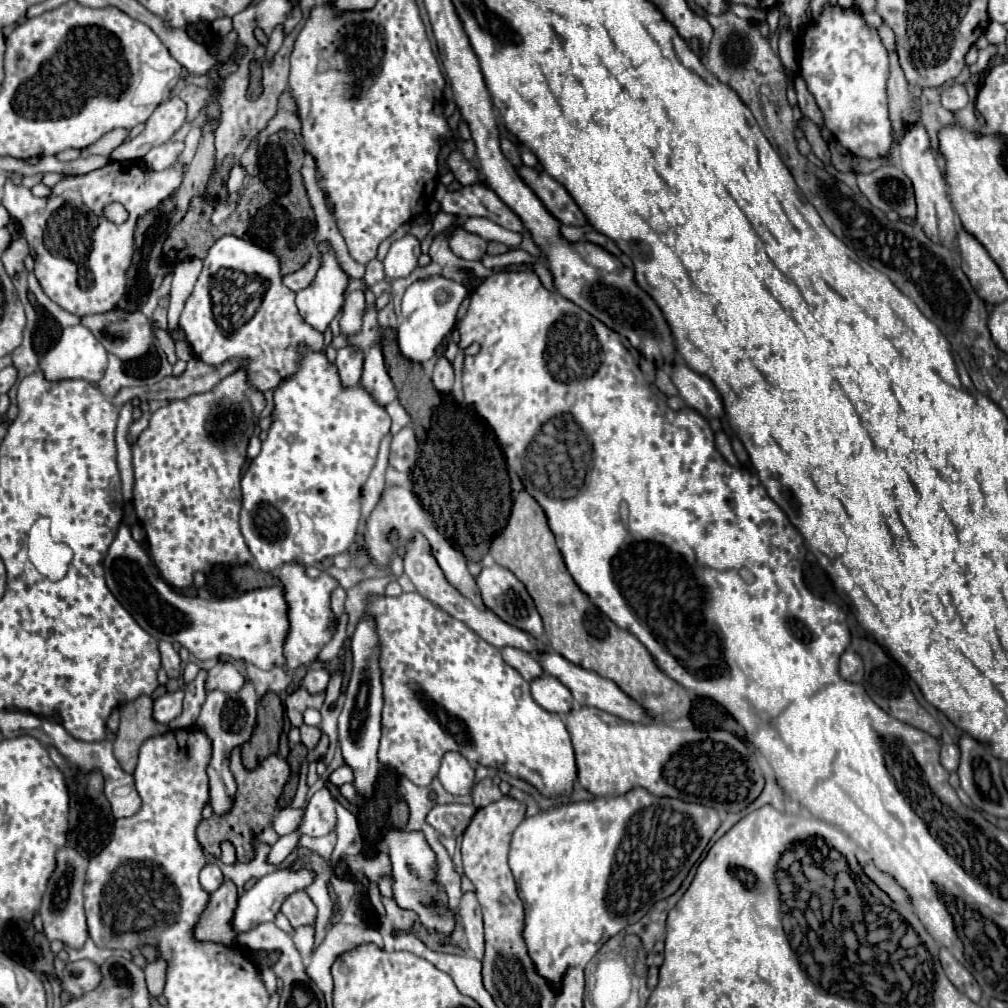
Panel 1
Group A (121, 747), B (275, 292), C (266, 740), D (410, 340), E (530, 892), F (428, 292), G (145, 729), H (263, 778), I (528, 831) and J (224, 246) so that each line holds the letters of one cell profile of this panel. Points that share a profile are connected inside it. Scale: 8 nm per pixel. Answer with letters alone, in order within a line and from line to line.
A G
B J
C
D F
E I
H

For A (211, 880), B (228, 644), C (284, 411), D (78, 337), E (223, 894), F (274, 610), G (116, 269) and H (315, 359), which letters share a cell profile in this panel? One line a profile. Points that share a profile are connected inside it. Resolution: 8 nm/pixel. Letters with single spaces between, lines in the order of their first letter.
A
B F
C H
D
E
G

